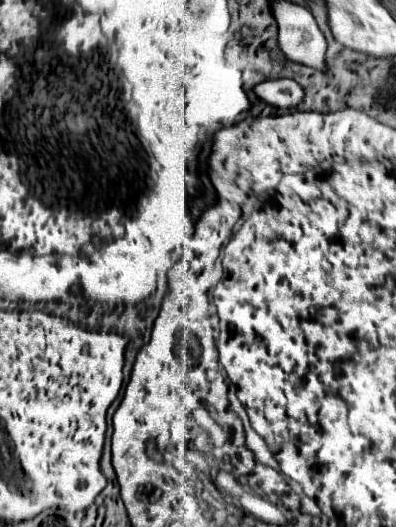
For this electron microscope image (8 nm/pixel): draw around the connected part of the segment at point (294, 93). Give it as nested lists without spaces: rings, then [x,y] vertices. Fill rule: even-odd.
[[[269,79],[253,87],[253,93],[275,107],[295,107],[303,99],[303,89],[293,79]]]

